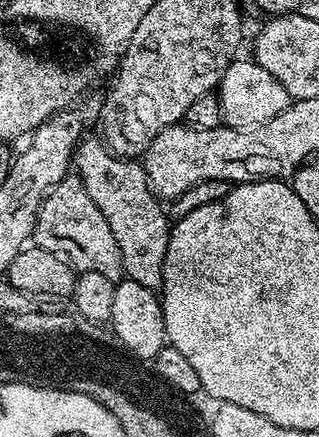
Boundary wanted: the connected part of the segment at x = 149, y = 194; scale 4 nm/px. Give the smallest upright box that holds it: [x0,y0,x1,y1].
[74,137,170,291]

